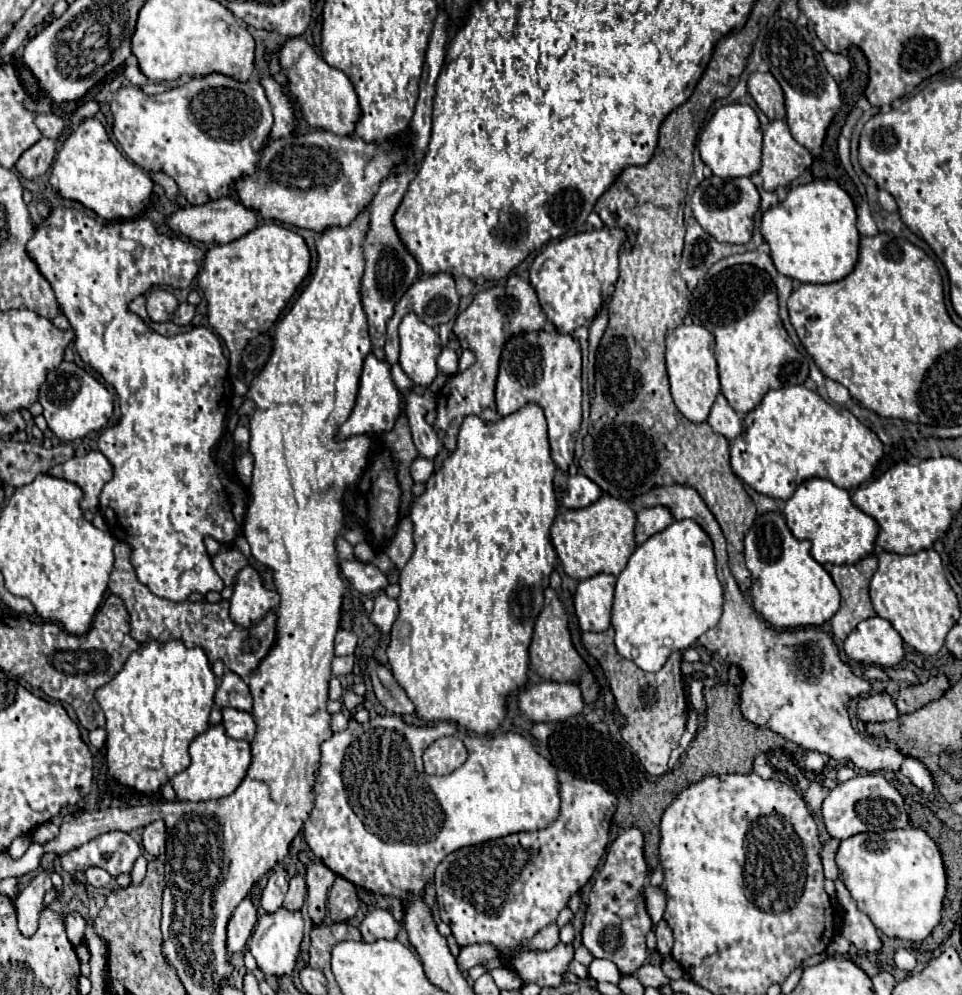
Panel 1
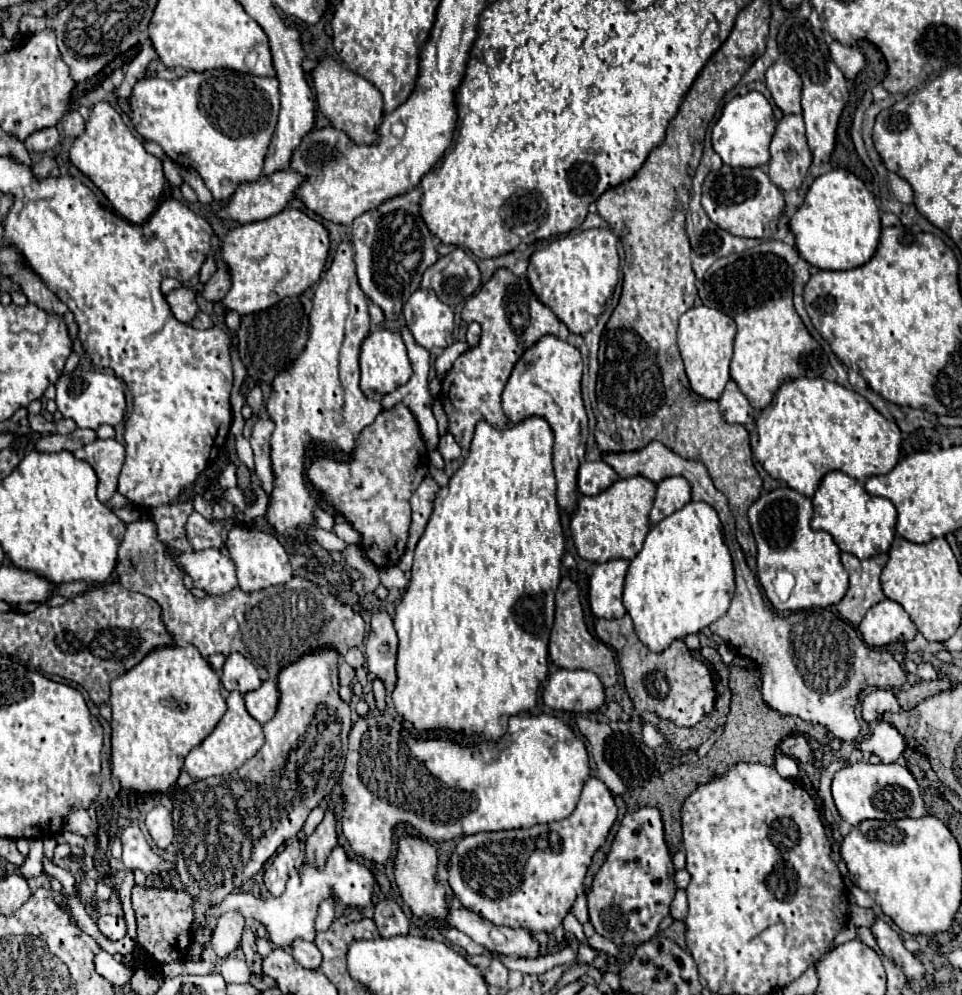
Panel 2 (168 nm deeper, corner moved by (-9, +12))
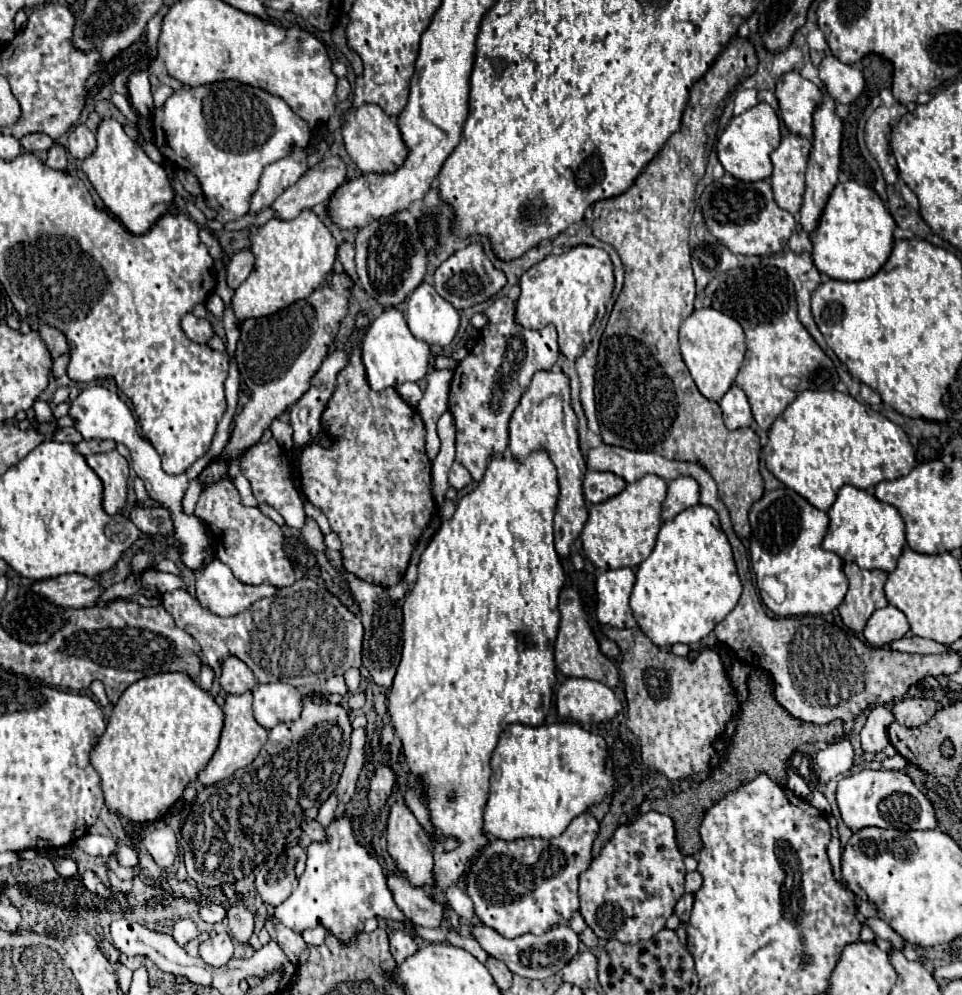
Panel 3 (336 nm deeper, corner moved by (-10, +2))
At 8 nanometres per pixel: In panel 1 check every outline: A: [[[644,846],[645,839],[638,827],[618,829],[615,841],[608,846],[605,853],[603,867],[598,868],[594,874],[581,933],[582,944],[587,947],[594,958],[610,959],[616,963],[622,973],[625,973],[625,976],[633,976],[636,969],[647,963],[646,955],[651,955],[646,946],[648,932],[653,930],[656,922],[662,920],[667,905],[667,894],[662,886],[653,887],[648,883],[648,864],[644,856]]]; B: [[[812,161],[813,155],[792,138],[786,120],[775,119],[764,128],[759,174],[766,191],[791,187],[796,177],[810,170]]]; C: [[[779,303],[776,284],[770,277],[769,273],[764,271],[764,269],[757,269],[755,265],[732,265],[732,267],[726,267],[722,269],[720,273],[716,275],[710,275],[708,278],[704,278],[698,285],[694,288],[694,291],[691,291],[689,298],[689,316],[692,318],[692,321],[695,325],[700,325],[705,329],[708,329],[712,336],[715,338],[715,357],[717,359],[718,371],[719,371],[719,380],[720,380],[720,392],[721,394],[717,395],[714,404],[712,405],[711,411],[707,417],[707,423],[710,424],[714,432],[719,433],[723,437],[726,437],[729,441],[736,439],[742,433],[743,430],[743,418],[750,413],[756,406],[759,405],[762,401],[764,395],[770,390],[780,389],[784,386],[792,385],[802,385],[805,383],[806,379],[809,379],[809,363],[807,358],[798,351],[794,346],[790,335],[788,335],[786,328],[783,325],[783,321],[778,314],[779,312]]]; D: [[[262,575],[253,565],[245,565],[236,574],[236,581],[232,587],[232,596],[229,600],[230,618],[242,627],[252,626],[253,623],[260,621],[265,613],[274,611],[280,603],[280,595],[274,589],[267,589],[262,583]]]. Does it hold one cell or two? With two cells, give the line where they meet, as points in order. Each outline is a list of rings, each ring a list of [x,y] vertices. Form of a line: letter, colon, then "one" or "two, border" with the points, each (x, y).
A: two, border (647, 882), (644, 885), (644, 897), (646, 899), (647, 912), (654, 924)
B: one
C: two, border (721, 394), (730, 406), (742, 418)
D: one

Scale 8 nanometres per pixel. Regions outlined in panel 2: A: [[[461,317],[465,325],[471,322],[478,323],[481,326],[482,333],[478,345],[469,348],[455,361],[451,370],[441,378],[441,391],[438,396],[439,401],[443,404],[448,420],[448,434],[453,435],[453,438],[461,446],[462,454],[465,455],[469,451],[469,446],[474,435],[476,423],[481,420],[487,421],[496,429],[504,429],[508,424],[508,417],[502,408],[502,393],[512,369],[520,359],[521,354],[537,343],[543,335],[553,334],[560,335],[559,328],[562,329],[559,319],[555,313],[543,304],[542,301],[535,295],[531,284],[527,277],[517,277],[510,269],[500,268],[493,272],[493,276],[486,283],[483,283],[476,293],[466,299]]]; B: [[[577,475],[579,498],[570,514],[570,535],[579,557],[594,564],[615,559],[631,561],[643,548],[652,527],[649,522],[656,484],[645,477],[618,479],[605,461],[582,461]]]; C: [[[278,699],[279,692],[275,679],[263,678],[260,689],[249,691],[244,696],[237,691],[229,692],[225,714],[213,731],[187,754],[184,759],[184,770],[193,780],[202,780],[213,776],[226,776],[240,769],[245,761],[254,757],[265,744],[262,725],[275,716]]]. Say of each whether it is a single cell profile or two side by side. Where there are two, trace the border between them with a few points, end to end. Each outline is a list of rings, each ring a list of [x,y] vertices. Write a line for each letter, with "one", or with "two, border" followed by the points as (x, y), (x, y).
A: one
B: two, border (618, 479), (597, 494), (579, 496)
C: two, border (244, 696), (244, 707), (261, 725)

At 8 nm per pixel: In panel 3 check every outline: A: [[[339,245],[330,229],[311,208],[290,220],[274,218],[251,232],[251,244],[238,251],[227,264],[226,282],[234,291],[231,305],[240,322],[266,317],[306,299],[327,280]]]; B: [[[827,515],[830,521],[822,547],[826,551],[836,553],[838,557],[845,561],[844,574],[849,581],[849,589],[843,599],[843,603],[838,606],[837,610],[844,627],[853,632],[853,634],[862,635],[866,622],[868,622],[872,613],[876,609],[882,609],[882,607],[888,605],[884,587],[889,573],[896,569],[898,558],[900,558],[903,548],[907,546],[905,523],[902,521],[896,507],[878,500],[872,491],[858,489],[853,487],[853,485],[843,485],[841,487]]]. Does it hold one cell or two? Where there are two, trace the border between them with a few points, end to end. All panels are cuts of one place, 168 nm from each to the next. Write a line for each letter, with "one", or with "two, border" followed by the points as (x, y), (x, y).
A: two, border (250, 246), (254, 255), (253, 267), (235, 290)
B: two, border (845, 562), (855, 562), (861, 568), (878, 569), (888, 573)

